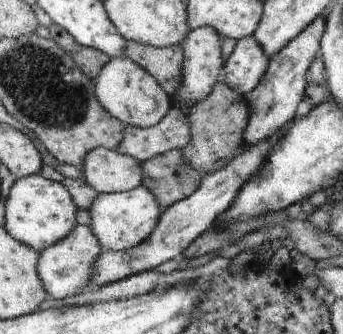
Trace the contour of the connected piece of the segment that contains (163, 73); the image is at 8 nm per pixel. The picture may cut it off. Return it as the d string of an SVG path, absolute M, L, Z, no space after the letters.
M128 41L122 57L140 65L173 99L183 81L182 44L169 47L153 47Z

